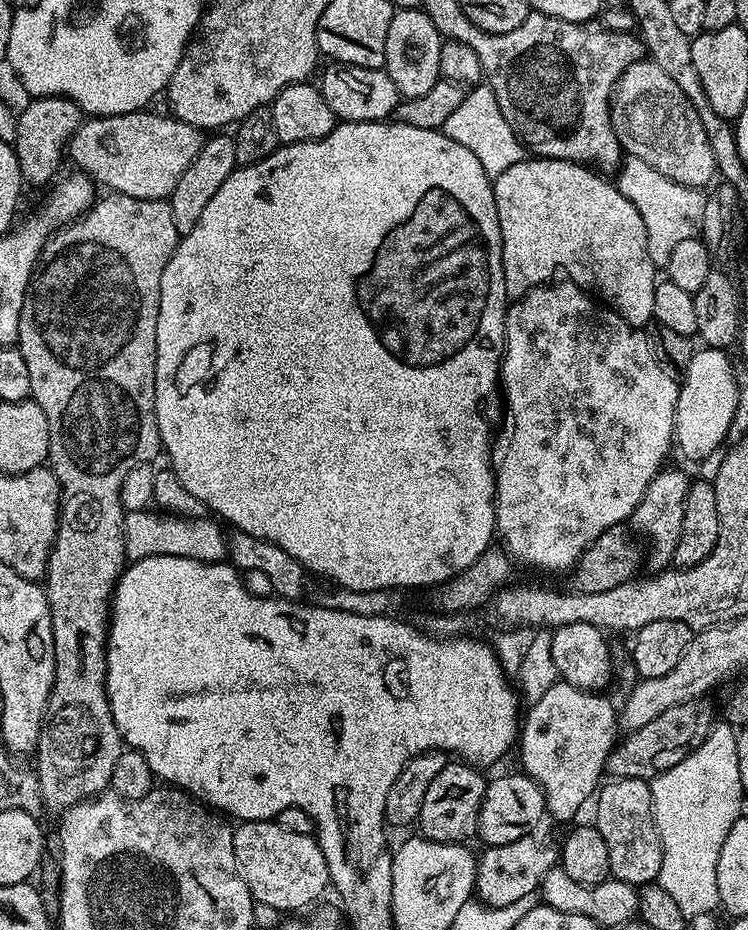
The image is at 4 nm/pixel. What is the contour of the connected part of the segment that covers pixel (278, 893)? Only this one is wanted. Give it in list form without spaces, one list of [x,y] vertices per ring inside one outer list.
[[[271,819],[237,823],[232,837],[240,877],[246,882],[257,905],[265,904],[268,908],[288,912],[284,914],[296,914],[299,908],[314,903],[324,891],[329,891],[326,858],[322,858],[315,835],[282,830],[277,821]]]

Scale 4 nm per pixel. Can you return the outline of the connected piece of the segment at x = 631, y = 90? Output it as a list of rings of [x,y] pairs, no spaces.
[[[641,58],[625,70],[616,84],[611,110],[612,129],[616,131],[621,149],[627,155],[642,159],[647,165],[654,166],[658,173],[664,174],[675,183],[681,183],[682,186],[704,190],[712,179],[717,179],[713,151],[710,150],[709,139],[702,128],[701,119],[698,118],[698,111],[691,105],[690,98],[682,94],[678,82],[668,77],[651,59]]]

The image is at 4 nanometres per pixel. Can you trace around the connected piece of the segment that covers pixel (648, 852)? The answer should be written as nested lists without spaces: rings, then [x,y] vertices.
[[[638,778],[609,779],[599,789],[595,804],[594,827],[606,841],[606,850],[610,850],[611,879],[621,880],[633,886],[659,881],[664,851],[660,832],[656,828],[656,816],[652,813],[651,783]]]

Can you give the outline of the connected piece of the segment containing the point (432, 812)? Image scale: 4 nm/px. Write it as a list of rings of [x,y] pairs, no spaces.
[[[450,762],[426,790],[418,821],[419,835],[426,840],[443,844],[464,844],[477,835],[478,814],[482,810],[482,798],[488,789],[488,780],[479,767],[463,762]]]

